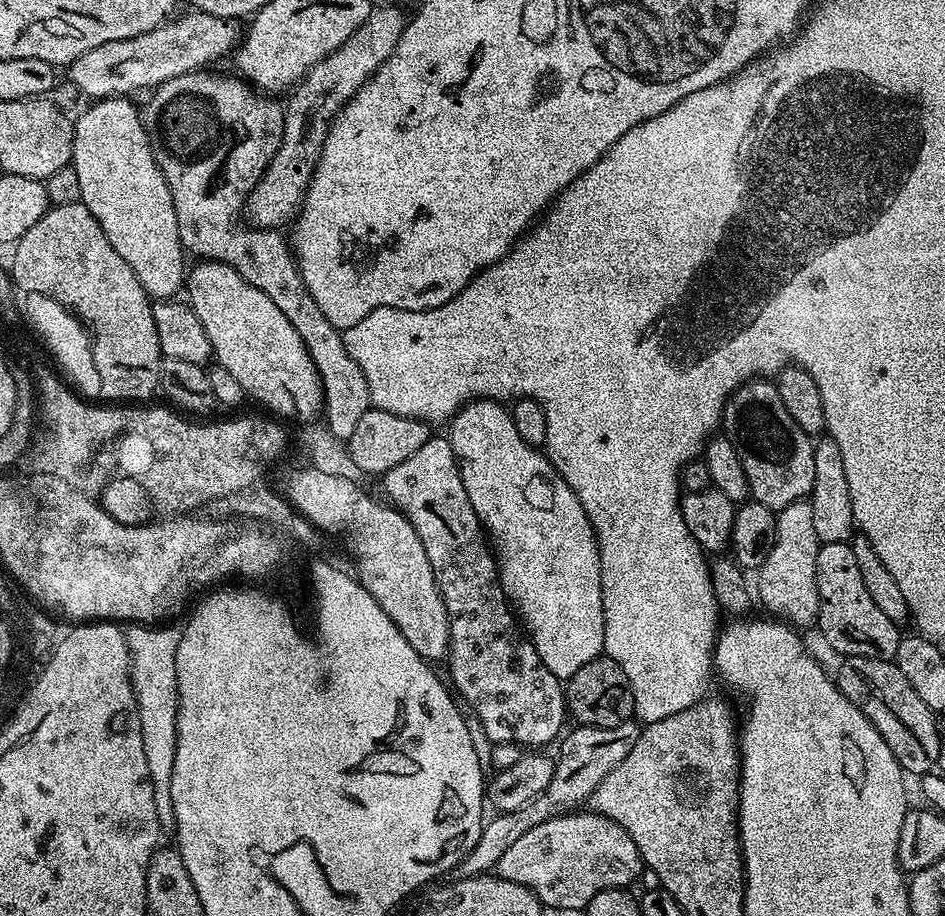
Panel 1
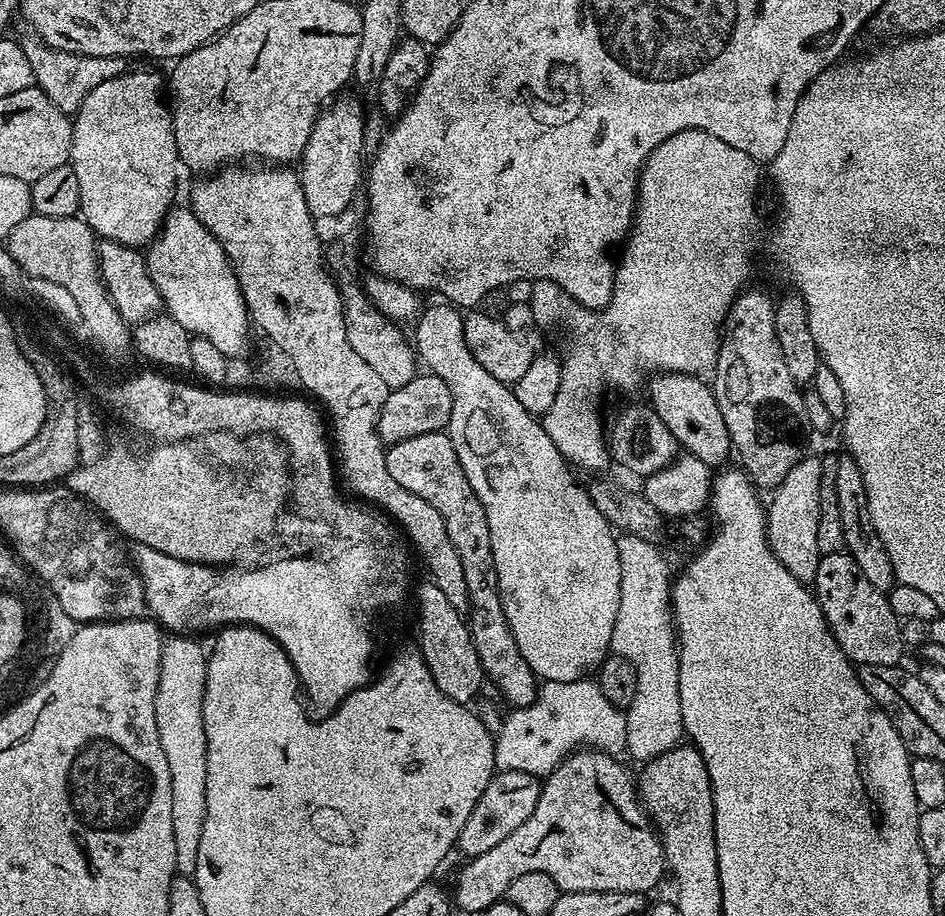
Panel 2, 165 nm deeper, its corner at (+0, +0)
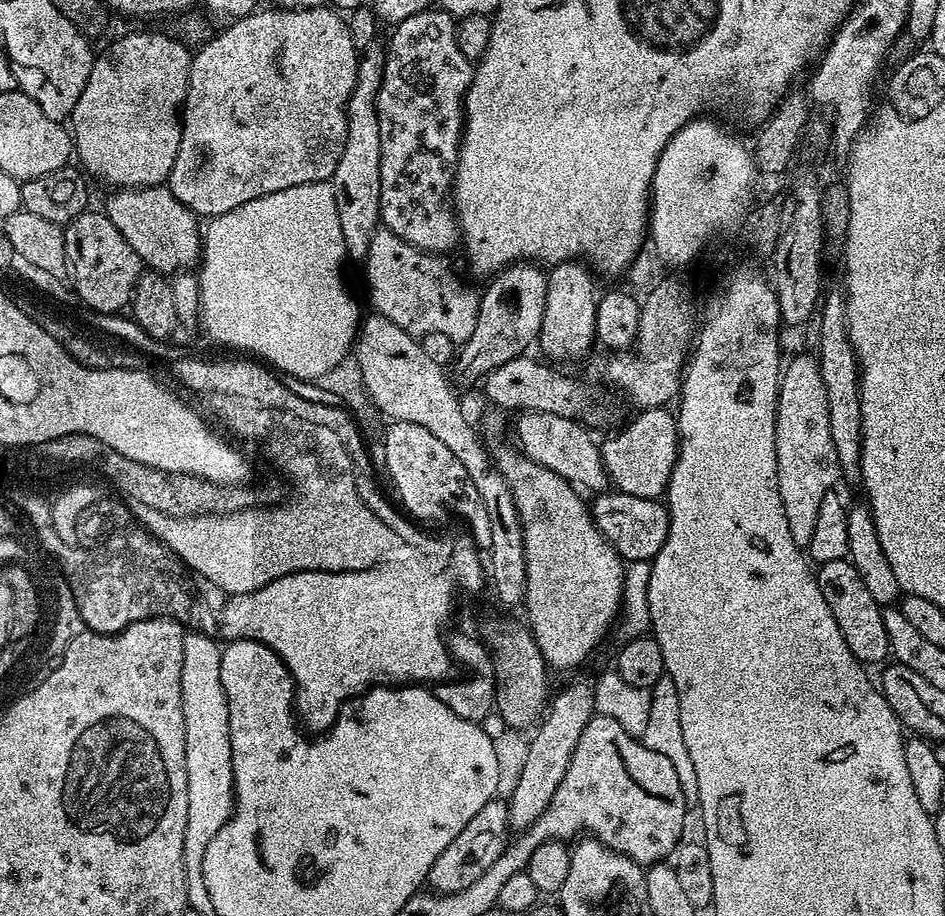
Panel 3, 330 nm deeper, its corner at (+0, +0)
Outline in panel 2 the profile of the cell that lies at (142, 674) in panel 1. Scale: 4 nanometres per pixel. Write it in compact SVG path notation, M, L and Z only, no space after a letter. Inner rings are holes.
M188 634L165 639L162 666L154 704L158 722L158 738L170 765L172 789L176 799L174 810L174 846L176 870L181 876L195 877L198 842L202 842L202 826L206 822L206 730L202 722L202 698L206 690L209 653Z

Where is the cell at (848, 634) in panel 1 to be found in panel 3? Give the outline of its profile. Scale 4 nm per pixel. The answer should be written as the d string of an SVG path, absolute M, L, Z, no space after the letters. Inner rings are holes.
M846 559L826 562L815 569L815 574L818 590L822 590L822 598L826 598L826 606L830 606L830 614L834 614L834 622L838 622L838 630L842 630L842 638L846 638L846 646L850 646L850 654L854 654L854 658L858 658L865 666L873 666L872 664L878 663L879 660L887 661L890 653L881 604L876 602L873 595L869 593L869 589L862 582L862 577L852 561Z

